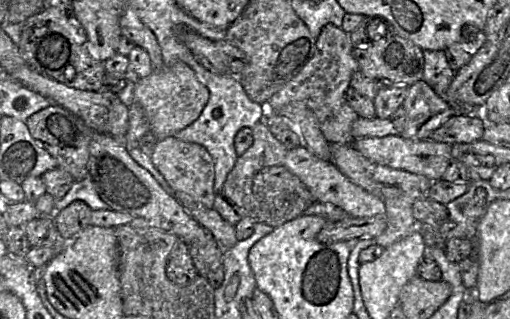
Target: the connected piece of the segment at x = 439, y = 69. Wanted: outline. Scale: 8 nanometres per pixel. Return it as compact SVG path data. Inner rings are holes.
M423 50L424 75L423 80L441 98L447 93L455 71L450 67L443 50Z

